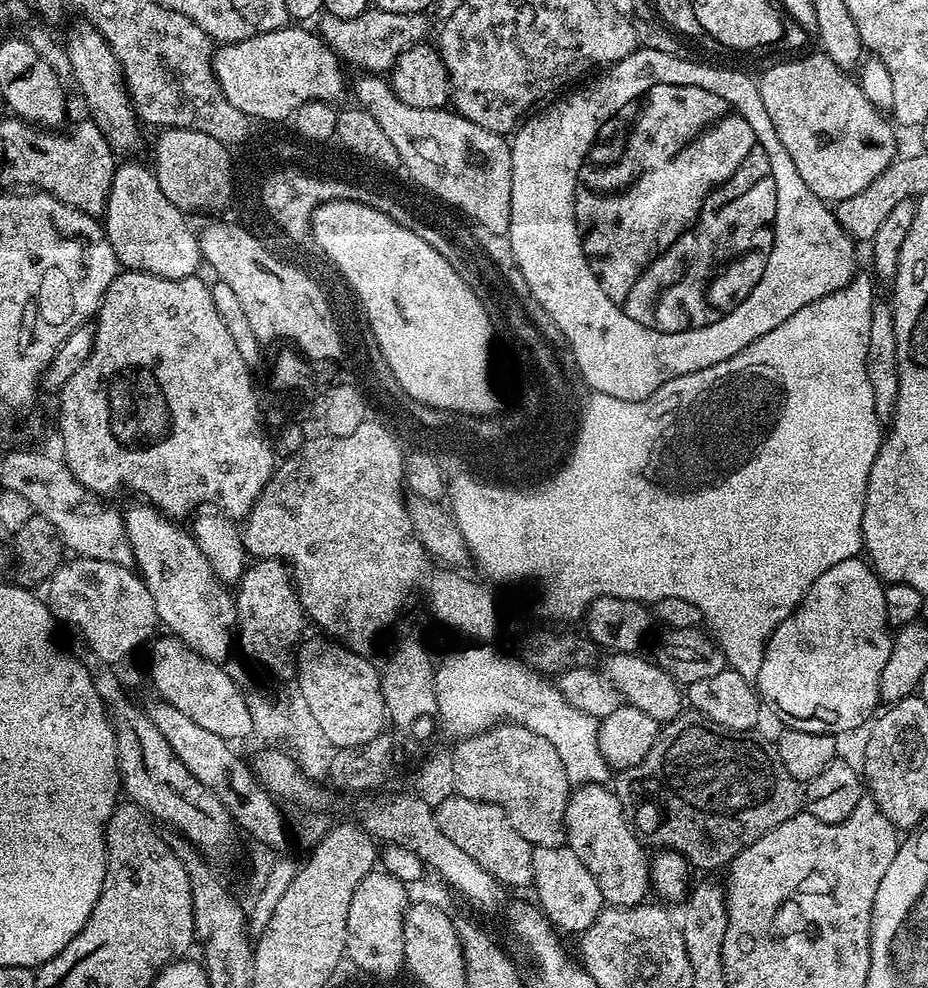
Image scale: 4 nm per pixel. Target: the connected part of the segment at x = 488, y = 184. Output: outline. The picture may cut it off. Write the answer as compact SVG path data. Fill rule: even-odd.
M360 74L356 80L355 103L365 108L382 126L389 136L403 171L412 175L416 184L421 184L428 192L433 192L440 200L461 208L476 224L484 227L485 233L494 235L506 234L510 224L510 206L512 205L512 150L509 141L499 132L491 132L470 118L459 116L456 111L443 108L419 108L406 106L398 94L394 94L391 83L380 74Z

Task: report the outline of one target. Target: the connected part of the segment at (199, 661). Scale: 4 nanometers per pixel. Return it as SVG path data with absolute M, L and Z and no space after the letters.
M157 635L150 644L152 661L148 664L148 672L152 675L152 684L158 692L156 694L183 712L196 726L201 726L224 740L235 742L250 738L252 717L247 697L244 692L240 692L239 683L229 678L227 667L207 660L176 636L163 635Z

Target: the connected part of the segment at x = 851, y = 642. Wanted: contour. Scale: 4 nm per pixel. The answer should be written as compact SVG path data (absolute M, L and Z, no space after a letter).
M860 558L838 562L810 586L804 601L772 631L754 684L761 701L772 707L784 728L841 734L858 727L875 710L880 700L882 666L886 666L892 649L884 589L871 563Z

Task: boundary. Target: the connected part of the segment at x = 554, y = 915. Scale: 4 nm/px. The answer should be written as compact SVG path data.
M542 846L532 849L532 883L536 888L535 903L561 933L579 934L598 918L605 901L599 892L593 874L578 860L574 851L567 846Z

